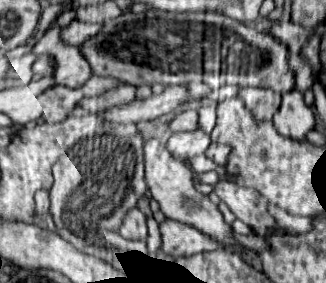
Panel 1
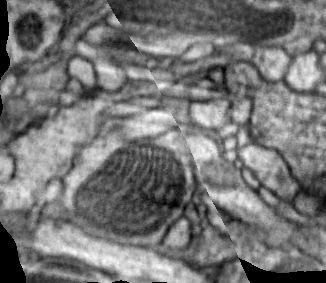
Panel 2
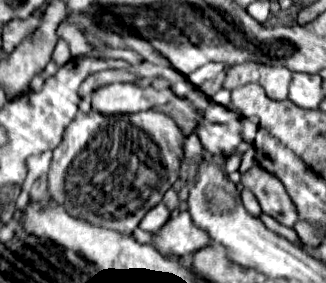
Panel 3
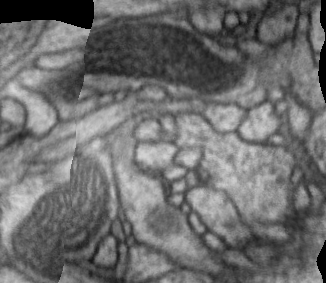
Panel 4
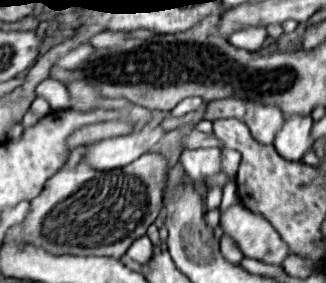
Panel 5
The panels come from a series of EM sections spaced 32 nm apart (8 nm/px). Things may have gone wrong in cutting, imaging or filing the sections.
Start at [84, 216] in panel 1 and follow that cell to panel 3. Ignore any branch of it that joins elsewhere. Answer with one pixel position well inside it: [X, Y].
[112, 175]

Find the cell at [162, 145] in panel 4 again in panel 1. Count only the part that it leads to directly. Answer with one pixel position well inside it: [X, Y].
[185, 146]

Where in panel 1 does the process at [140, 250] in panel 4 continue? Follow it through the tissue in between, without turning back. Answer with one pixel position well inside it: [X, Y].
[180, 240]

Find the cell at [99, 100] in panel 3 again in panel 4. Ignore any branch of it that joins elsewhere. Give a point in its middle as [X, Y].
[103, 120]

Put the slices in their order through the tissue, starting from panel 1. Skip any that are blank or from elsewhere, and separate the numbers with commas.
1, 4, 2, 5, 3

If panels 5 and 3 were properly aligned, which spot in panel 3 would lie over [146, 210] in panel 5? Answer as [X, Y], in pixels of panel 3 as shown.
[163, 174]

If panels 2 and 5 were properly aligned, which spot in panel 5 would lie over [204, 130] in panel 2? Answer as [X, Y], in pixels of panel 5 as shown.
[191, 179]

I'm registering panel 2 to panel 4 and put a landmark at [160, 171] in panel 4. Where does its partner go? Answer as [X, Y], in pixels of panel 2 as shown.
[213, 128]

